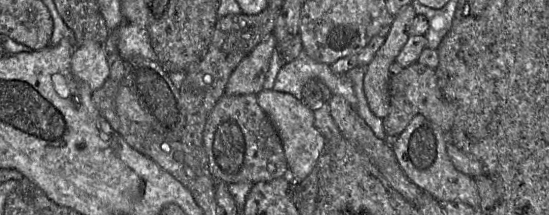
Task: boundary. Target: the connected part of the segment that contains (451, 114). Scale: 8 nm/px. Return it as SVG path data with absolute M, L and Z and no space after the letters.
M419 62L403 68L399 74L392 74L389 84L390 113L383 119L388 139L396 139L418 114L423 115L449 135L455 119L455 107L445 98L438 85L435 69Z

